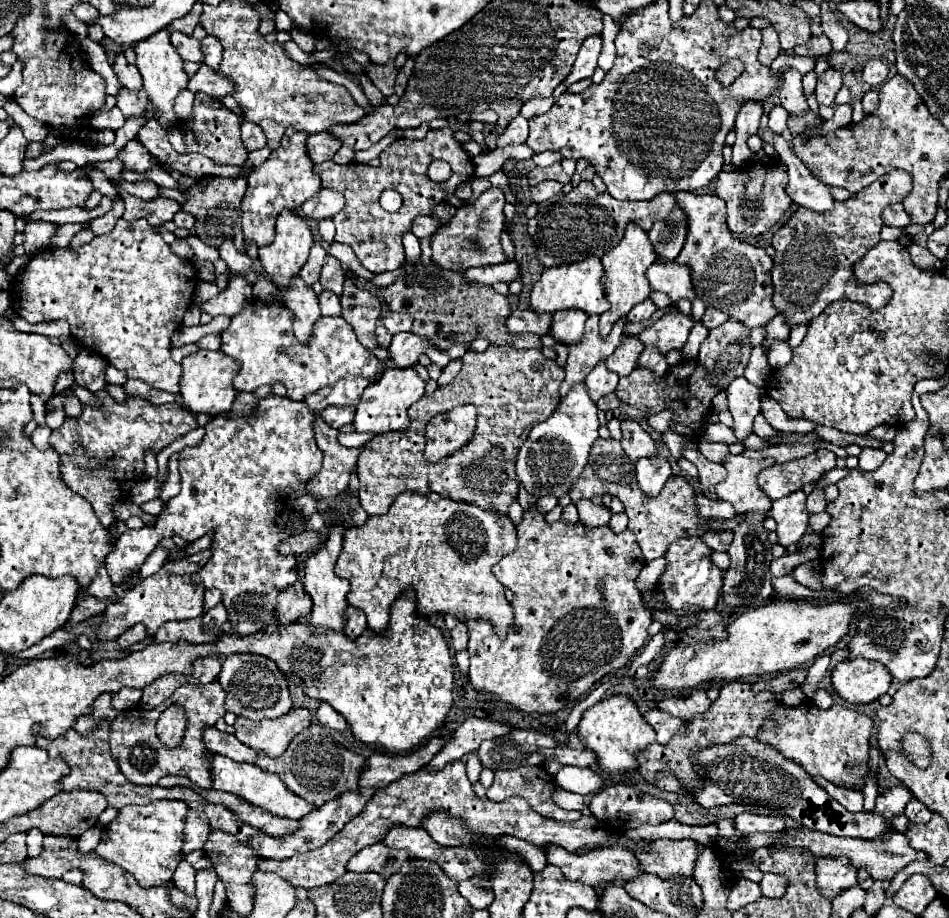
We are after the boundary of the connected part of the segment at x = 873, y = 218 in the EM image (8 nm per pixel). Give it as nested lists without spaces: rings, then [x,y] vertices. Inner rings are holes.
[[[904,170],[888,172],[888,174],[880,176],[874,184],[864,188],[864,192],[858,192],[844,202],[836,202],[830,212],[814,212],[814,210],[798,208],[796,212],[792,212],[788,222],[774,232],[772,246],[774,246],[776,254],[774,254],[774,266],[770,270],[772,282],[774,282],[772,302],[774,302],[776,310],[784,316],[784,320],[790,328],[798,326],[798,324],[810,324],[816,316],[820,316],[824,312],[824,308],[828,304],[832,304],[836,300],[852,300],[852,302],[864,304],[870,310],[878,310],[884,304],[888,304],[888,300],[892,298],[892,288],[886,282],[860,284],[854,276],[854,264],[858,260],[862,260],[862,256],[880,242],[880,230],[884,226],[882,210],[888,204],[902,202],[908,196],[908,192],[912,192],[912,176],[908,176],[908,172],[904,172]]]

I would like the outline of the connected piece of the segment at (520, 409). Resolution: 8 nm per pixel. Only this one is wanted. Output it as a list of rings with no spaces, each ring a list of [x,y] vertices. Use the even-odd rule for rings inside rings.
[[[488,346],[484,352],[466,352],[462,356],[462,370],[448,386],[440,386],[430,396],[422,396],[408,408],[410,428],[374,436],[364,444],[358,456],[360,504],[372,514],[386,514],[390,504],[404,490],[418,494],[436,492],[450,500],[476,504],[498,516],[506,516],[510,504],[518,498],[516,482],[516,452],[528,438],[528,432],[552,416],[552,408],[560,402],[560,384],[564,370],[554,360],[544,358],[540,350],[514,350]],[[458,404],[474,404],[478,408],[478,424],[474,436],[454,456],[438,460],[436,464],[424,460],[426,424],[440,412],[452,410]]]

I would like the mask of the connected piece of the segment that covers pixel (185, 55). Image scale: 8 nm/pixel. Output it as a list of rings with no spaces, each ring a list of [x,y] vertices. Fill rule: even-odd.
[[[172,30],[170,32],[170,42],[176,48],[176,52],[182,56],[182,60],[190,60],[190,62],[202,62],[202,54],[200,54],[200,42],[192,36],[184,36],[182,32]]]

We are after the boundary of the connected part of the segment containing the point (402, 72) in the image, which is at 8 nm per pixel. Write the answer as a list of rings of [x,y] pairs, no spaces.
[[[408,58],[406,64],[398,70],[398,76],[396,76],[396,94],[398,94],[398,96],[404,94],[406,84],[408,84],[408,78],[410,78],[410,74],[412,74],[412,68],[414,68],[414,60]]]

